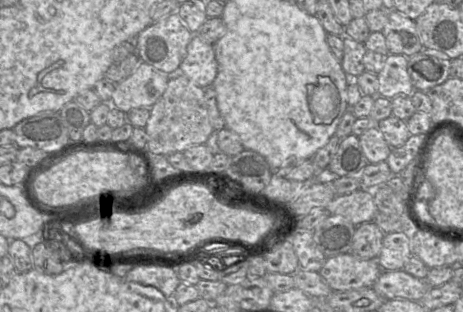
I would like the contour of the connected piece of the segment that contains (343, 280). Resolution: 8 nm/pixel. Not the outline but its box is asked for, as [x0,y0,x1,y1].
[319,252,381,291]

